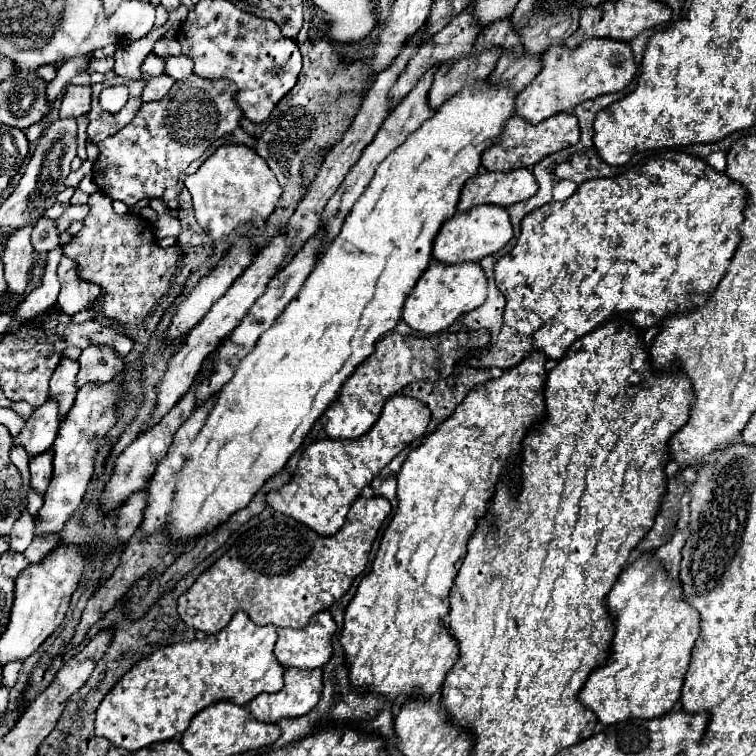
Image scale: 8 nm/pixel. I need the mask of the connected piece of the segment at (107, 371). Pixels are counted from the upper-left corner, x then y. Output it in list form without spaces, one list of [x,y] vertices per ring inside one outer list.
[[[89,346],[79,356],[79,374],[75,386],[81,388],[87,382],[103,384],[113,380],[123,370],[123,358],[119,358],[107,346]]]

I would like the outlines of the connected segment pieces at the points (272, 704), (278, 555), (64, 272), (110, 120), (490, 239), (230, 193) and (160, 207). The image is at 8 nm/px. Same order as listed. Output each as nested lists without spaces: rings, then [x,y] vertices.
[[[287,668],[285,670],[285,686],[277,694],[259,694],[251,700],[249,712],[261,722],[279,722],[281,718],[297,718],[307,714],[321,698],[321,668],[305,670],[305,668]]]
[[[357,498],[347,514],[343,528],[333,536],[319,536],[305,524],[275,512],[271,518],[243,532],[239,540],[227,550],[227,554],[221,556],[207,572],[203,572],[195,580],[195,584],[185,594],[179,596],[179,616],[187,626],[201,630],[205,634],[215,634],[223,630],[229,624],[229,618],[239,610],[245,612],[259,626],[273,624],[277,628],[305,628],[313,614],[327,610],[333,602],[337,602],[349,590],[353,580],[365,570],[371,546],[389,512],[391,502],[387,498]]]
[[[63,256],[57,268],[57,278],[61,282],[61,292],[59,292],[59,308],[65,314],[77,314],[79,310],[87,308],[87,304],[95,298],[101,296],[99,286],[93,282],[83,282],[77,274],[77,266],[71,258]]]
[[[117,78],[117,84],[115,84],[115,86],[125,86],[125,88],[129,88],[129,102],[127,102],[119,112],[115,112],[115,114],[103,110],[101,104],[99,104],[99,100],[97,100],[97,98],[99,98],[99,92],[101,92],[103,88],[93,88],[93,102],[91,102],[93,108],[91,108],[91,112],[87,114],[87,118],[89,118],[87,134],[89,134],[89,138],[91,138],[95,144],[101,142],[101,140],[105,140],[105,138],[111,136],[111,134],[117,134],[117,130],[121,130],[123,126],[127,126],[127,124],[135,118],[139,106],[143,104],[143,100],[141,100],[143,84],[145,84],[145,80]]]
[[[483,204],[483,206],[471,208],[469,212],[457,212],[441,226],[433,242],[433,258],[449,266],[461,264],[461,262],[481,262],[485,256],[499,252],[511,238],[513,238],[513,228],[511,228],[507,210],[501,206]]]
[[[241,144],[219,146],[195,174],[185,176],[185,186],[193,196],[197,222],[209,232],[213,240],[231,234],[241,224],[253,224],[263,230],[265,220],[275,210],[281,196],[281,186],[267,162],[255,154],[253,148]]]
[[[154,198],[149,202],[149,206],[157,212],[155,236],[157,236],[157,238],[165,238],[165,236],[179,236],[179,232],[181,232],[181,224],[179,224],[177,216],[173,216],[171,210],[165,206],[165,202],[159,200],[159,198]]]

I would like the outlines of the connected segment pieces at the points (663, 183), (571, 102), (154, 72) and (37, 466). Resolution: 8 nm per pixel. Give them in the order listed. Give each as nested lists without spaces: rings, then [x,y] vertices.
[[[661,150],[661,152],[653,154],[651,158],[647,158],[645,162],[627,168],[623,174],[617,174],[611,178],[587,180],[567,200],[549,202],[542,206],[543,208],[533,210],[531,214],[527,214],[523,218],[521,236],[517,238],[517,244],[513,246],[513,250],[507,256],[503,256],[501,260],[497,260],[497,264],[495,264],[495,284],[503,292],[507,306],[505,306],[505,314],[503,314],[505,324],[501,328],[501,334],[487,352],[487,366],[489,368],[499,366],[501,370],[509,370],[509,368],[517,366],[523,358],[527,358],[533,350],[541,350],[547,354],[547,358],[559,360],[559,358],[563,358],[567,348],[577,338],[589,334],[591,330],[595,330],[597,326],[613,320],[613,318],[625,318],[637,328],[653,328],[653,326],[661,324],[663,318],[667,318],[675,312],[685,312],[685,310],[703,306],[703,302],[707,302],[709,294],[717,288],[717,284],[725,276],[727,264],[733,258],[737,244],[741,242],[739,226],[743,222],[743,212],[747,208],[747,202],[749,202],[747,190],[743,190],[743,186],[739,186],[739,182],[727,178],[727,174],[713,170],[709,164],[705,164],[705,160],[685,154],[685,152],[677,152],[677,150]]]
[[[609,38],[585,40],[575,50],[569,50],[567,46],[551,46],[543,52],[541,62],[541,72],[515,98],[515,114],[533,124],[539,124],[559,112],[573,112],[573,108],[585,100],[619,92],[633,80],[637,72],[629,44]]]
[[[149,54],[145,58],[145,62],[141,64],[141,74],[143,78],[155,78],[155,76],[161,76],[165,74],[165,68],[163,68],[163,58],[159,58],[157,54]]]
[[[43,452],[39,456],[35,456],[29,464],[31,468],[31,488],[37,494],[45,494],[47,486],[51,482],[51,474],[53,474],[53,452]]]

